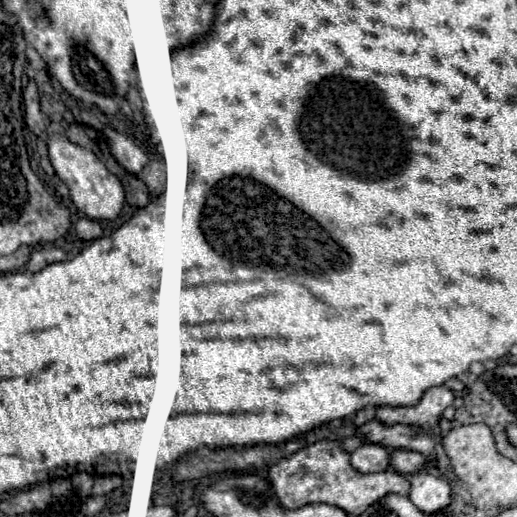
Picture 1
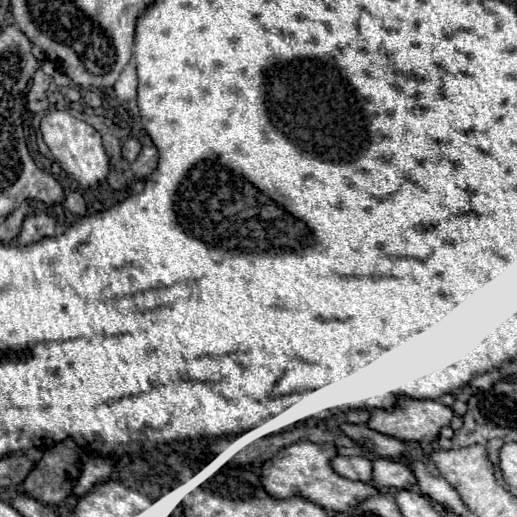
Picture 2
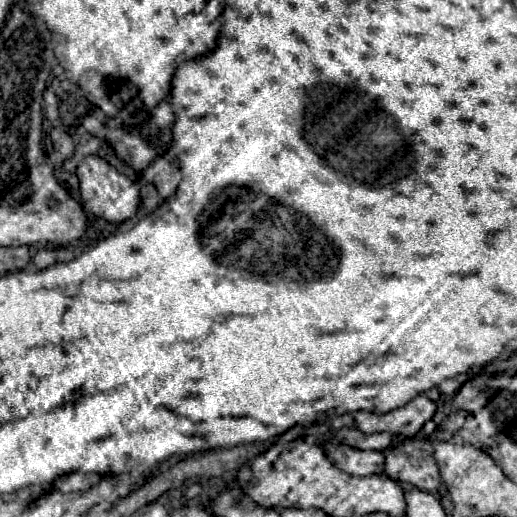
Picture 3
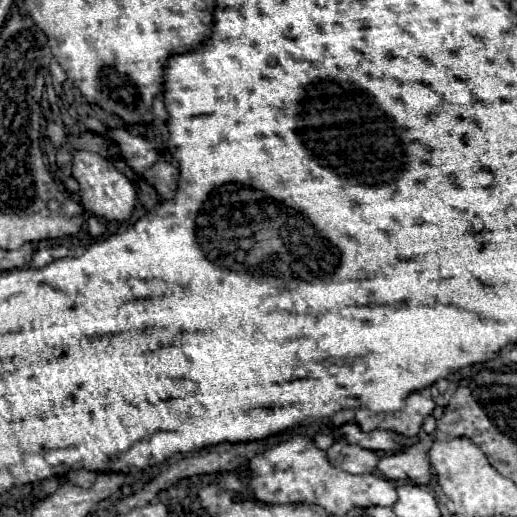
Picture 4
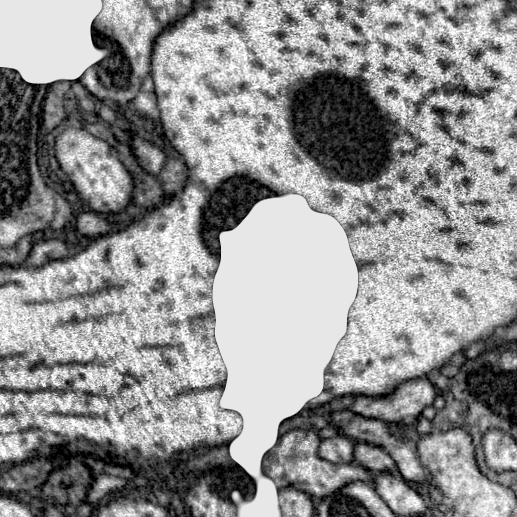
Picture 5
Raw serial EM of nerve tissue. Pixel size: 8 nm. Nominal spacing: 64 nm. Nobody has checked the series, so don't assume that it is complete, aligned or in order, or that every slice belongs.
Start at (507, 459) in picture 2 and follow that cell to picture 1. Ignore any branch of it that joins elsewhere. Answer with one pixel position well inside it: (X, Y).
(515, 436)

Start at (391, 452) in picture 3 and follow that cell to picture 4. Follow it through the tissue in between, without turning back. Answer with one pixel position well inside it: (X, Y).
(412, 466)

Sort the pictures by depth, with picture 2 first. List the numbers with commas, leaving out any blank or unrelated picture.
2, 5, 1, 4, 3

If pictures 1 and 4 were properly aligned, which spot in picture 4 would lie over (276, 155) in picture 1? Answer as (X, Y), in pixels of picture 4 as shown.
(272, 159)

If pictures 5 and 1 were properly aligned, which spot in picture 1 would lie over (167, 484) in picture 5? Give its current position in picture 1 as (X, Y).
(173, 483)

